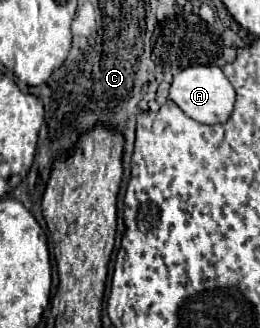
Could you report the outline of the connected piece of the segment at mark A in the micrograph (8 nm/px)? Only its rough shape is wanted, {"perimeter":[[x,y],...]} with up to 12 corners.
{"perimeter":[[189,66],[169,98],[201,124],[225,122],[235,88],[219,66]]}

